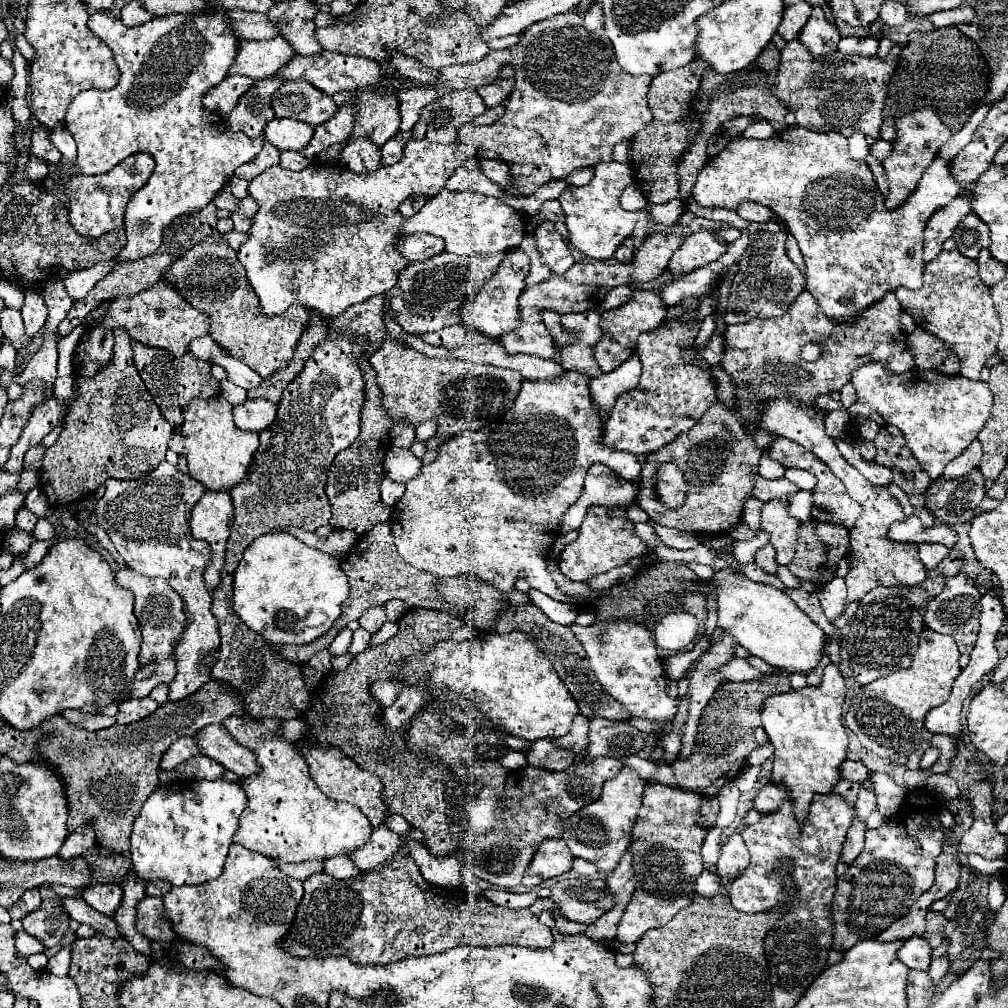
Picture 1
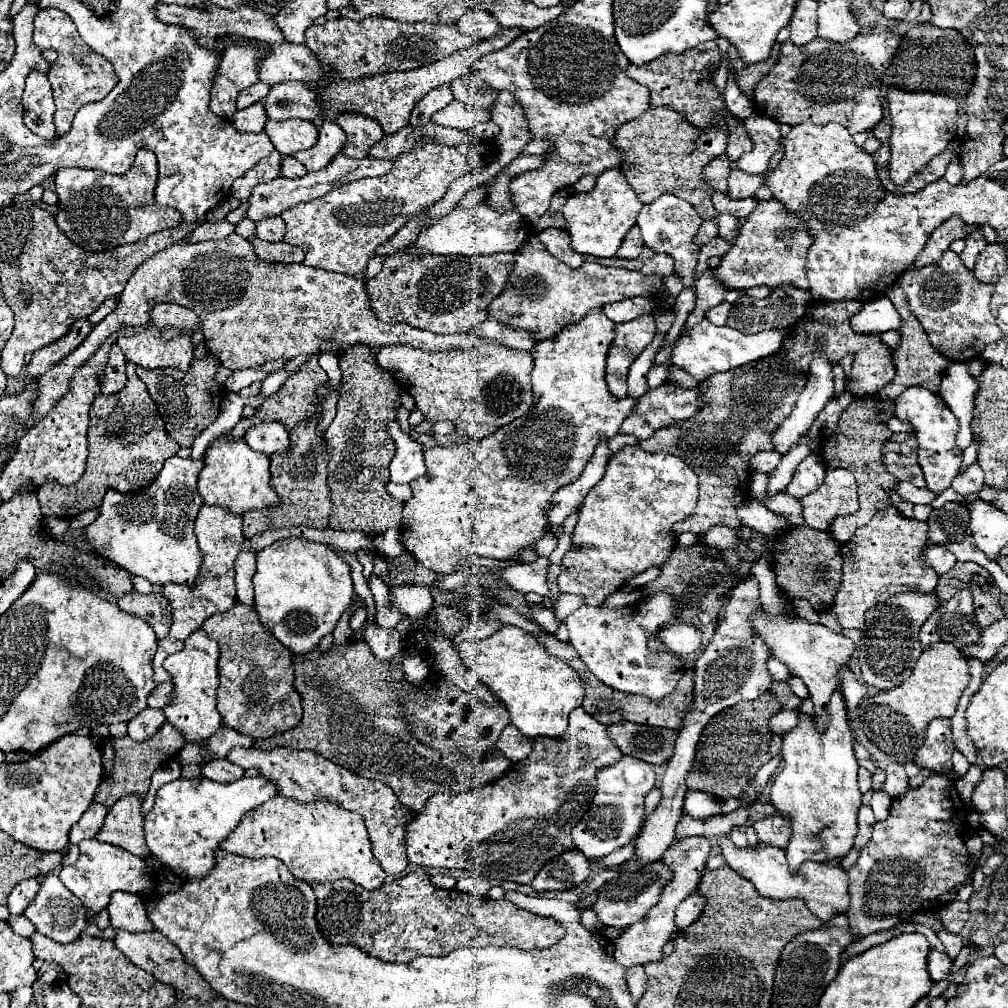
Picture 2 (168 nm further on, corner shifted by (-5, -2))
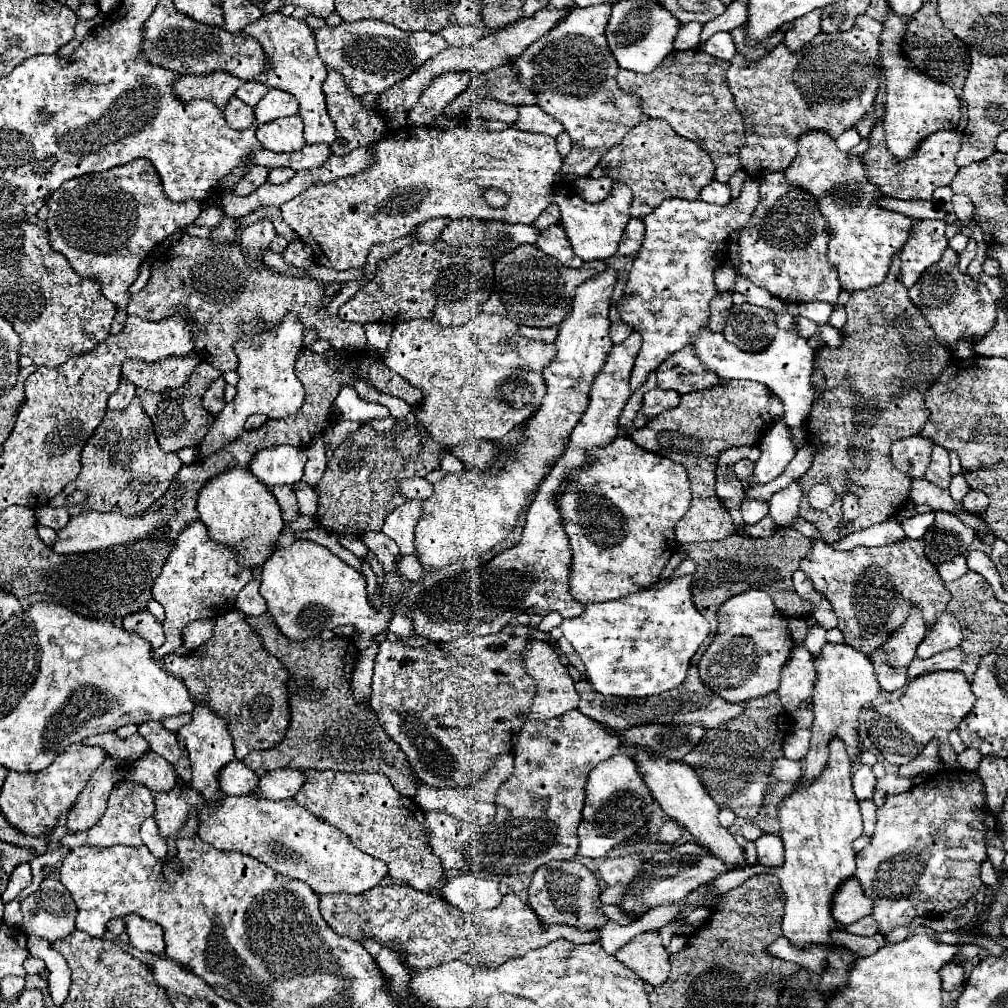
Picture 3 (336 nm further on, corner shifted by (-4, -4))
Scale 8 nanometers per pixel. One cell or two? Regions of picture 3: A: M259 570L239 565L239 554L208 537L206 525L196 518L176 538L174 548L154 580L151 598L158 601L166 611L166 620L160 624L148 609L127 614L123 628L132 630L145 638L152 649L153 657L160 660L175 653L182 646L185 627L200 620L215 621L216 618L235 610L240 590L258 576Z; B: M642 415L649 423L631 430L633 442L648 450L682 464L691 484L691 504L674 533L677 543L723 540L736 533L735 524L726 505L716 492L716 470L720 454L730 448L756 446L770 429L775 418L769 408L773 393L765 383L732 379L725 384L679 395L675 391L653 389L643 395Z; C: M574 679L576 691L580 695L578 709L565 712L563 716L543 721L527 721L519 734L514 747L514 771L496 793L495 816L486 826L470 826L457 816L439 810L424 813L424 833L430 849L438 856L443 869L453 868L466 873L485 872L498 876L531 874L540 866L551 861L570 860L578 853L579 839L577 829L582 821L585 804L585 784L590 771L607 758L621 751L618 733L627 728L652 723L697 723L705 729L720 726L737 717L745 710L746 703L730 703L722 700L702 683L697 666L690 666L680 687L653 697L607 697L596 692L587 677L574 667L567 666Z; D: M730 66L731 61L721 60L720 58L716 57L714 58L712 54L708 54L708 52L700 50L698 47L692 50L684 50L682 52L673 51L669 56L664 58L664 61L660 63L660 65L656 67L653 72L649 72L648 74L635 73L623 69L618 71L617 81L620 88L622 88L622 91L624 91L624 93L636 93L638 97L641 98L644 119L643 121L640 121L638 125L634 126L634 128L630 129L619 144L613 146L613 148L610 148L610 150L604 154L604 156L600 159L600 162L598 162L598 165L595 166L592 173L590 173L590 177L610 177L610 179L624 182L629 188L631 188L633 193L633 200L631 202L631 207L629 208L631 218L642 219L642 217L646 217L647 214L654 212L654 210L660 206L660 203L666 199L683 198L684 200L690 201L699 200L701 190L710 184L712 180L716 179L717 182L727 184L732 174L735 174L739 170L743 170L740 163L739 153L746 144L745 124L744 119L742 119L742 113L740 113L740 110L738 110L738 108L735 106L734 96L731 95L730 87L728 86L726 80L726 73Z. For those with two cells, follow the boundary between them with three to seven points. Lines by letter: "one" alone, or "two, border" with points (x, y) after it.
A: two, border (163, 624), (164, 641), (154, 649)
B: two, border (681, 395), (679, 402), (672, 409), (662, 411), (649, 420)
C: two, border (577, 709), (586, 716), (611, 727), (616, 732)
D: two, border (644, 118), (660, 118), (676, 133), (695, 141), (710, 156), (714, 165), (715, 178)

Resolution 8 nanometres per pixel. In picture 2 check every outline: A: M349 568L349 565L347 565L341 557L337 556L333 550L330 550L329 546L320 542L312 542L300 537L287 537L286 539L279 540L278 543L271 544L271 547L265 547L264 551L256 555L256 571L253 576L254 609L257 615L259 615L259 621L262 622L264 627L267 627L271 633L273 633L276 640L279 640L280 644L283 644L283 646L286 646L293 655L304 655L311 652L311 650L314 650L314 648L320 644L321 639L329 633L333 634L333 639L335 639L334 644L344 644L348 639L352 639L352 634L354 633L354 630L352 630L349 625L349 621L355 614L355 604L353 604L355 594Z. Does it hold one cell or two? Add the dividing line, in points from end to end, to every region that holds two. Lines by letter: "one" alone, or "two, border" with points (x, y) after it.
A: two, border (352, 604), (339, 616), (332, 629), (332, 633)

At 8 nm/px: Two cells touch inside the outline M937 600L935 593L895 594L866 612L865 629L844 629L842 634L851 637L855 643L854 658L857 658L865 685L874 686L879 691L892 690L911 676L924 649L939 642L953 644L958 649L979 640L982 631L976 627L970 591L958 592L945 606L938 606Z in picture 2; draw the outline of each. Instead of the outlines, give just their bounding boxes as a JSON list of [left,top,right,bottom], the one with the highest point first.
[[842,591,938,691],[919,591,981,649]]

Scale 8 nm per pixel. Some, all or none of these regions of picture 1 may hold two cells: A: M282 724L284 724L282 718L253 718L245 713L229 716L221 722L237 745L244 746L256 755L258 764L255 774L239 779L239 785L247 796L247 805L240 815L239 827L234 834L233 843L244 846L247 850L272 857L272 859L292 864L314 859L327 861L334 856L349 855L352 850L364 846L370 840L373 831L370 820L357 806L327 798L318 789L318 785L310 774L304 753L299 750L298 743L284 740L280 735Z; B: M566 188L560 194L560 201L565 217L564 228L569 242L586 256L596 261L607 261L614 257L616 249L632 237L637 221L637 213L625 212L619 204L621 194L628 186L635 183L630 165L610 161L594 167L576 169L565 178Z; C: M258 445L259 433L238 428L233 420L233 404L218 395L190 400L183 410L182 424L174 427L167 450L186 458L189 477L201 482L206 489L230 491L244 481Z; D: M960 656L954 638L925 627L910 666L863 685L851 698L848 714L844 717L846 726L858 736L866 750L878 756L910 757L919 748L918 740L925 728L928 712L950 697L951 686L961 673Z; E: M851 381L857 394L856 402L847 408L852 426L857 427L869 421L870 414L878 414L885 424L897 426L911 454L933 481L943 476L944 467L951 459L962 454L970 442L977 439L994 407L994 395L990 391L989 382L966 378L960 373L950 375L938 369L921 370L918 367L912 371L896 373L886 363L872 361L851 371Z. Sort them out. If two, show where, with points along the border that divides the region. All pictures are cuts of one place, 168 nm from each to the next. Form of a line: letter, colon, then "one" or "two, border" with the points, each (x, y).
A: one
B: two, border (594, 167), (592, 176), (586, 183), (567, 184)
C: one
D: one
E: one

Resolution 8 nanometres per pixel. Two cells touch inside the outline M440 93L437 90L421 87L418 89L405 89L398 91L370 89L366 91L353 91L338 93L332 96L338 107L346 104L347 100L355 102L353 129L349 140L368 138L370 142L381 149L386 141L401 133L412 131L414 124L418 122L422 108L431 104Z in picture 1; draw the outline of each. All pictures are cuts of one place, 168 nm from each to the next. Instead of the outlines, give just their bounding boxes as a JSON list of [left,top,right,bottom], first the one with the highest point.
[[394,87,440,133],[332,89,401,149]]

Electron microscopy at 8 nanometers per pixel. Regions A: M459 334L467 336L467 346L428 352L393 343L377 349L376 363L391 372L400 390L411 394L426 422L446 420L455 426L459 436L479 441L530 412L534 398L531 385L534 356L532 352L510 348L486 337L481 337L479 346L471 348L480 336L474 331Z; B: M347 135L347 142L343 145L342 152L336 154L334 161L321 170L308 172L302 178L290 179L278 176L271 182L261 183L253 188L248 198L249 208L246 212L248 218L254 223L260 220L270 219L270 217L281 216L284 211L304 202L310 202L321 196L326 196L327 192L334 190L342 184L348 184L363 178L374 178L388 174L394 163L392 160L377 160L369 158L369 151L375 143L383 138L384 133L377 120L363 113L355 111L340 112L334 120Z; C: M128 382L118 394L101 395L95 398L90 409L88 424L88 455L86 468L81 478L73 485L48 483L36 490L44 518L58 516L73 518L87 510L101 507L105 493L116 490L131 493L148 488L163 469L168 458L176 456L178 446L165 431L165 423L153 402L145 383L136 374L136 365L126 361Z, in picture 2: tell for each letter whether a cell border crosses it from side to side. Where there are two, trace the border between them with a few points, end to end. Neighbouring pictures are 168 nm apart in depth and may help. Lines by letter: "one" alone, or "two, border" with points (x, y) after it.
A: one
B: two, border (341, 153), (353, 158), (368, 157)
C: one

